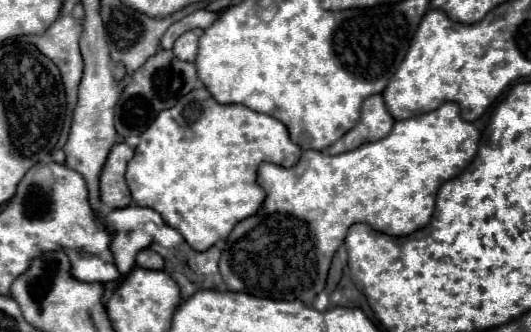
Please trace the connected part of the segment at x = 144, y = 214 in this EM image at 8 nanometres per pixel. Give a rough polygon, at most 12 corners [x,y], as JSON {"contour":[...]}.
{"contour":[[114,209],[104,217],[122,275],[154,237],[146,223],[164,225],[154,209]]}

